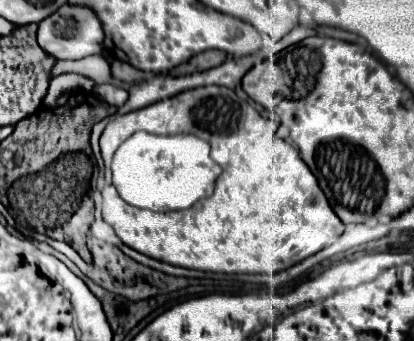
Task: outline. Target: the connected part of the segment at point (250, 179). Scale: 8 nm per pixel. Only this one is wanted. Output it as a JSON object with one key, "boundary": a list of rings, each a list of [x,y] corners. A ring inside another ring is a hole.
{"boundary":[[[200,86],[194,90],[186,90],[168,100],[160,100],[146,108],[128,112],[124,116],[108,122],[100,136],[100,150],[106,166],[106,184],[102,188],[102,218],[116,230],[118,238],[146,254],[152,256],[156,252],[156,260],[168,262],[172,266],[184,266],[204,272],[224,272],[224,274],[268,274],[273,275],[280,270],[298,264],[300,260],[320,252],[338,240],[340,218],[334,216],[328,198],[320,192],[320,186],[312,172],[302,162],[298,150],[276,134],[278,124],[274,120],[266,120],[260,116],[246,100],[238,98],[234,90],[224,86]],[[144,130],[152,134],[180,134],[192,132],[202,140],[208,140],[214,150],[214,162],[222,166],[222,174],[214,186],[212,200],[200,200],[188,210],[180,212],[152,212],[138,210],[124,200],[120,200],[116,188],[110,182],[110,160],[116,148],[130,138],[134,132]]]}

